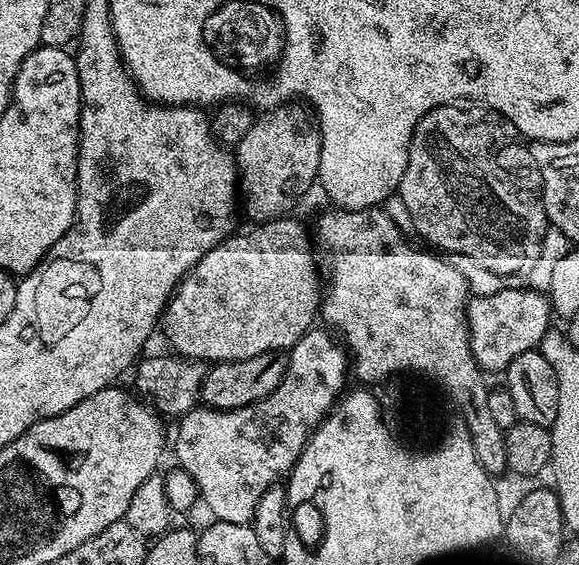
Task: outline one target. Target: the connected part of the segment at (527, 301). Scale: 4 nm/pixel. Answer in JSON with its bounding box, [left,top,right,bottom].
[466,284,552,371]

